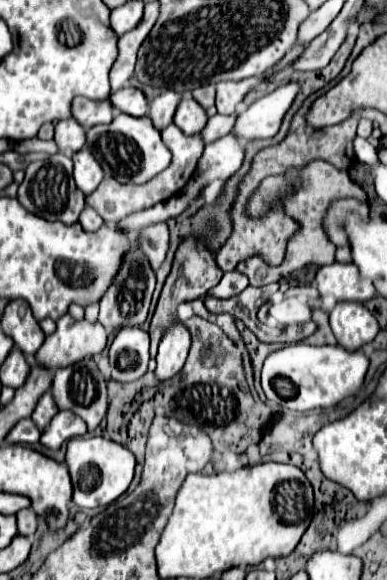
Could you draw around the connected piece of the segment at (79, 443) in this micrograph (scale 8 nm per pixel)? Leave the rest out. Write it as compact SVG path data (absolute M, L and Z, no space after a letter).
M75 437L67 443L67 457L65 457L73 481L73 503L85 509L93 509L99 505L113 503L119 495L127 491L133 479L135 469L135 457L121 447L119 443L113 443L105 437Z

